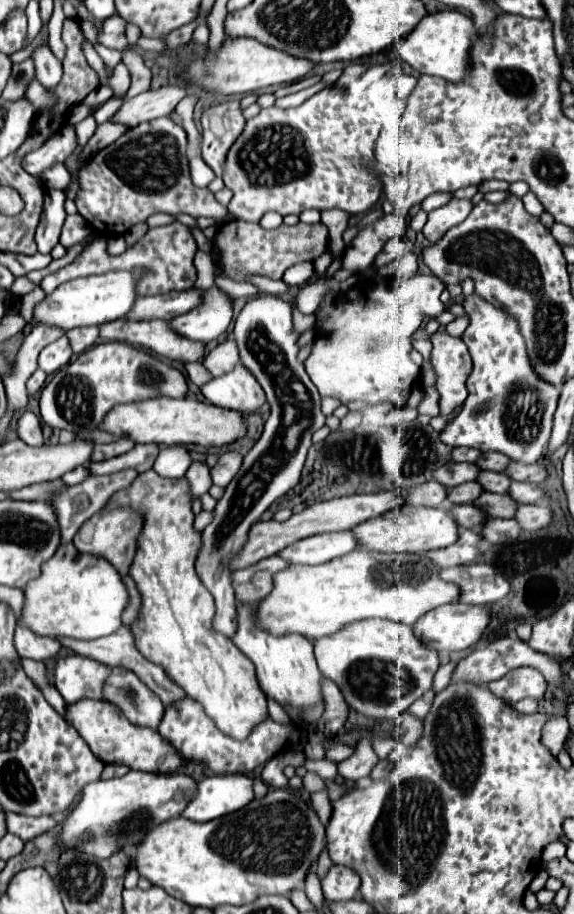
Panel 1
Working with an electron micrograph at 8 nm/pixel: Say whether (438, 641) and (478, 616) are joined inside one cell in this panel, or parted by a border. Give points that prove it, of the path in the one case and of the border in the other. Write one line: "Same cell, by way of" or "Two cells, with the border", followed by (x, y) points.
Same cell, by way of (455, 624)

